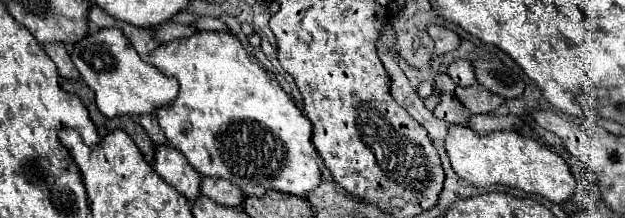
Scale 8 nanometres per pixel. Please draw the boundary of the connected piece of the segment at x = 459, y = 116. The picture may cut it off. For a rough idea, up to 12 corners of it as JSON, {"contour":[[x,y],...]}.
{"contour":[[442,93],[434,117],[462,123],[470,111],[454,95]]}

